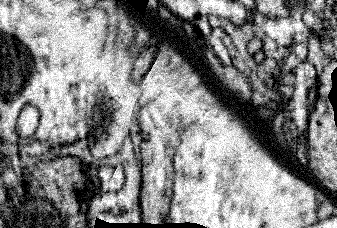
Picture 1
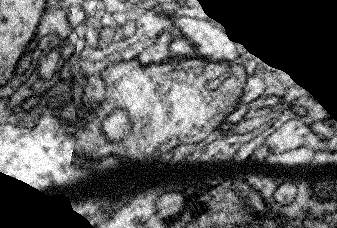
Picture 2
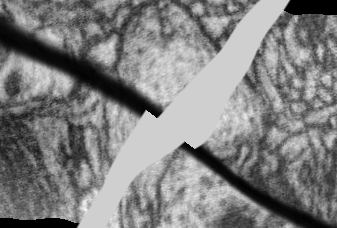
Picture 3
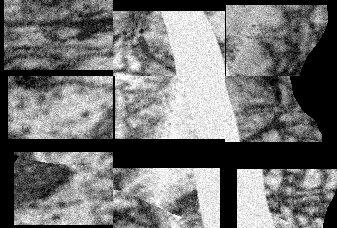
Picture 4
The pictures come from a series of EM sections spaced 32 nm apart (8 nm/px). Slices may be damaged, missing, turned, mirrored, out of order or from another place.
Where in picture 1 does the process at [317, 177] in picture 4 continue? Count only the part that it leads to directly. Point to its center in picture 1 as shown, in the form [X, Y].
[182, 0]

